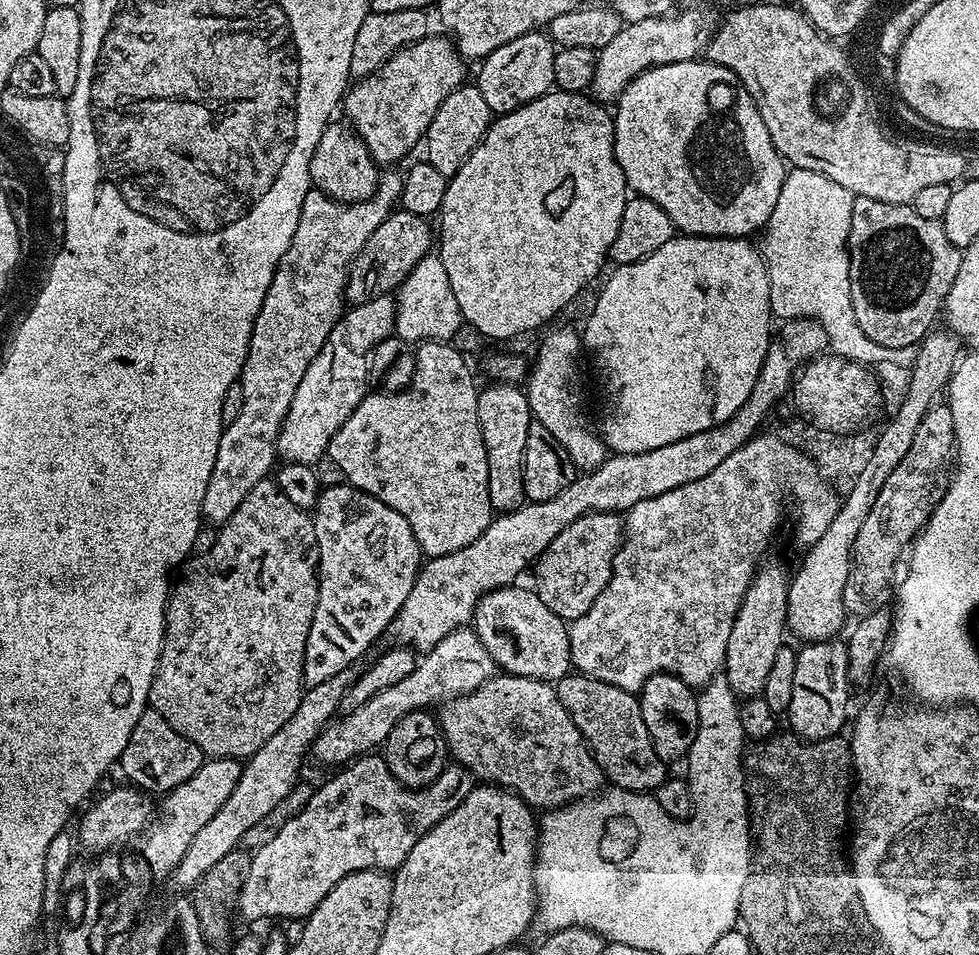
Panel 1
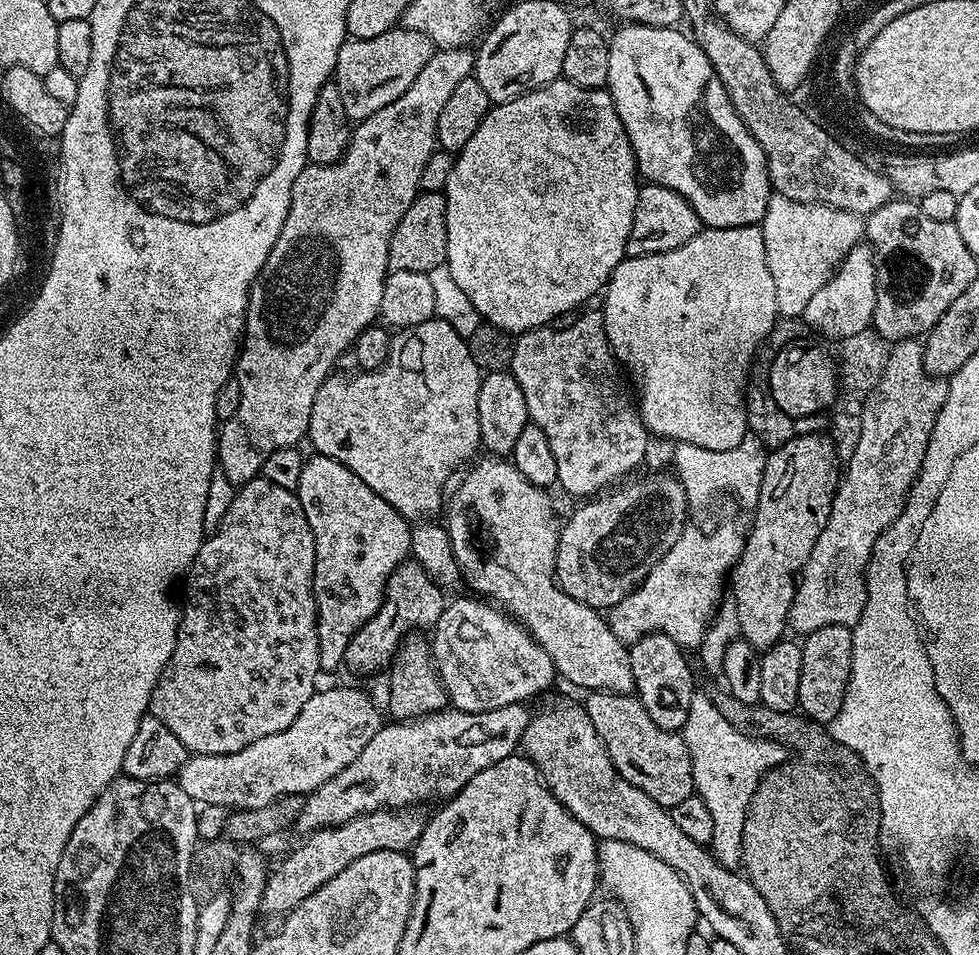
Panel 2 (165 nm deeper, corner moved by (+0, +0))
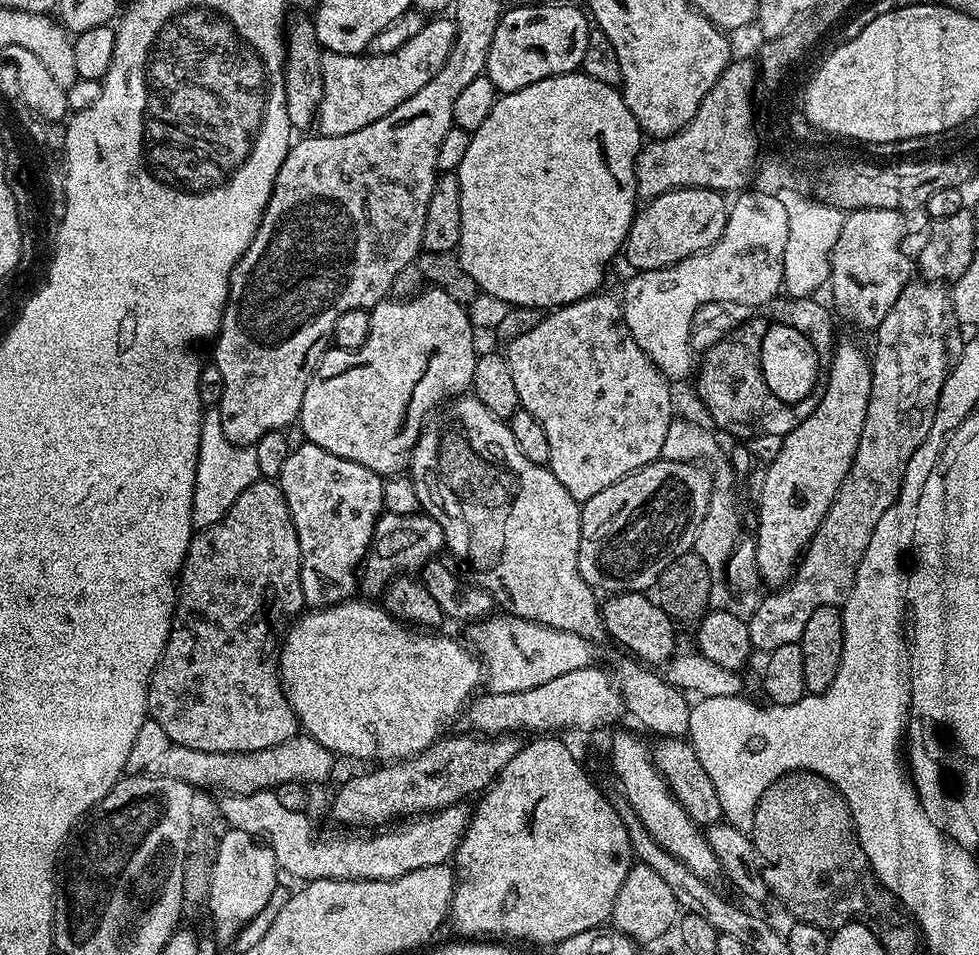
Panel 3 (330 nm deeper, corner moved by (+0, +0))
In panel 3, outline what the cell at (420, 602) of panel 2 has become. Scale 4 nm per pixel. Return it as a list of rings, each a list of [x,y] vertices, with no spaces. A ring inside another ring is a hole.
[[[420,510],[410,514],[384,512],[376,524],[368,555],[364,557],[362,571],[358,576],[359,591],[368,598],[383,597],[384,587],[393,578],[419,573],[432,557],[441,555],[445,548],[442,526],[438,526],[432,516]]]

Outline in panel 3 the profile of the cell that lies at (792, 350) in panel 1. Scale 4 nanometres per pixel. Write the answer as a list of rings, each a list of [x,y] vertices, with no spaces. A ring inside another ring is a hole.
[[[860,208],[857,212],[849,212],[842,222],[842,234],[838,234],[838,242],[834,242],[832,251],[832,288],[831,303],[836,303],[835,311],[849,316],[860,328],[874,330],[890,314],[890,306],[898,302],[898,294],[910,283],[908,276],[908,256],[904,253],[904,220],[905,213],[881,208]]]

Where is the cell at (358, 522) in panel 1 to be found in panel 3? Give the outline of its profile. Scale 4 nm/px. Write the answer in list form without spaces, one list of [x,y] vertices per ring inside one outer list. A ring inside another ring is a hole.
[[[306,443],[288,453],[278,483],[286,498],[286,506],[290,506],[290,518],[300,543],[300,585],[305,605],[318,609],[353,599],[358,588],[358,573],[368,555],[376,524],[384,512],[384,481],[385,477],[374,474],[374,470],[366,470],[366,466],[358,466],[358,462],[330,454],[330,450],[322,450],[322,446]]]

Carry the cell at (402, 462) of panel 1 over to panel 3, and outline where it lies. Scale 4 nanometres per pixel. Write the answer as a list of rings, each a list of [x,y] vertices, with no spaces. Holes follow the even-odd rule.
[[[435,286],[425,287],[411,298],[385,298],[375,308],[371,309],[371,314],[370,334],[368,340],[362,342],[362,346],[358,346],[354,350],[346,350],[335,346],[329,347],[318,362],[318,366],[312,371],[312,377],[306,386],[306,394],[302,394],[298,425],[305,432],[307,443],[322,446],[322,450],[330,450],[330,454],[338,454],[350,462],[358,462],[358,466],[366,466],[366,470],[374,470],[374,474],[387,478],[399,476],[409,467],[416,440],[420,437],[426,423],[424,415],[428,411],[431,413],[437,406],[443,405],[449,398],[459,397],[471,389],[478,349],[476,349],[476,340],[472,337],[474,329],[468,317],[467,307],[459,304],[450,298],[449,294],[444,293],[443,290]]]

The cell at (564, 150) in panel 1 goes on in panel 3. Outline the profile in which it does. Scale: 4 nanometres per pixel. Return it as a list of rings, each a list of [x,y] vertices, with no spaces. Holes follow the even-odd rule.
[[[583,70],[551,76],[517,92],[503,93],[497,99],[494,110],[490,110],[486,122],[482,122],[482,126],[478,126],[478,130],[471,134],[470,146],[455,170],[462,198],[462,238],[458,249],[462,270],[470,274],[479,291],[494,298],[502,298],[502,302],[517,308],[555,310],[593,295],[599,289],[596,287],[604,280],[608,263],[623,249],[632,219],[638,211],[636,158],[642,147],[642,129],[634,114],[630,114],[621,89],[606,82],[598,82],[598,78],[590,78]]]

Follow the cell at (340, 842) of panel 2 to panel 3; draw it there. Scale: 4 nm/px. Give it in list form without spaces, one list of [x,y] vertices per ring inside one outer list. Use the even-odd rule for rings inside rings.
[[[466,732],[464,736],[441,737],[427,751],[421,752],[411,760],[395,761],[379,767],[382,768],[380,770],[348,779],[339,788],[334,798],[332,814],[338,821],[344,823],[341,825],[350,828],[355,828],[354,826],[380,828],[403,816],[412,818],[423,815],[425,812],[436,812],[438,809],[449,808],[451,805],[463,803],[470,799],[468,797],[472,795],[475,797],[490,788],[497,774],[505,768],[506,763],[510,762],[516,753],[520,752],[521,747],[521,739],[512,734],[481,737]]]

